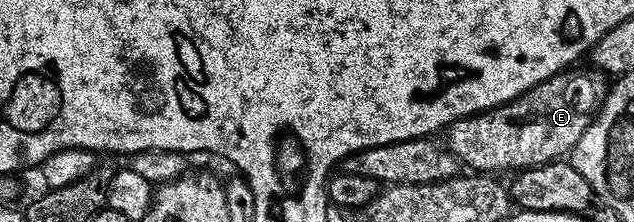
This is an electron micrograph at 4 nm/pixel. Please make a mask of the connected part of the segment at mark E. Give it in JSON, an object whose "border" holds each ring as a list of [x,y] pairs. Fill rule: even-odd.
{"border":[[[572,67],[565,72],[555,73],[550,79],[538,83],[534,88],[526,90],[522,95],[507,101],[505,105],[499,105],[496,109],[487,109],[485,113],[475,113],[458,119],[446,130],[448,150],[460,160],[461,166],[477,174],[489,175],[499,174],[499,169],[532,169],[536,165],[567,158],[578,139],[582,139],[582,131],[590,127],[593,117],[598,112],[598,103],[603,102],[606,92],[603,76],[596,75],[598,77],[592,78],[586,70],[578,68]]]}

